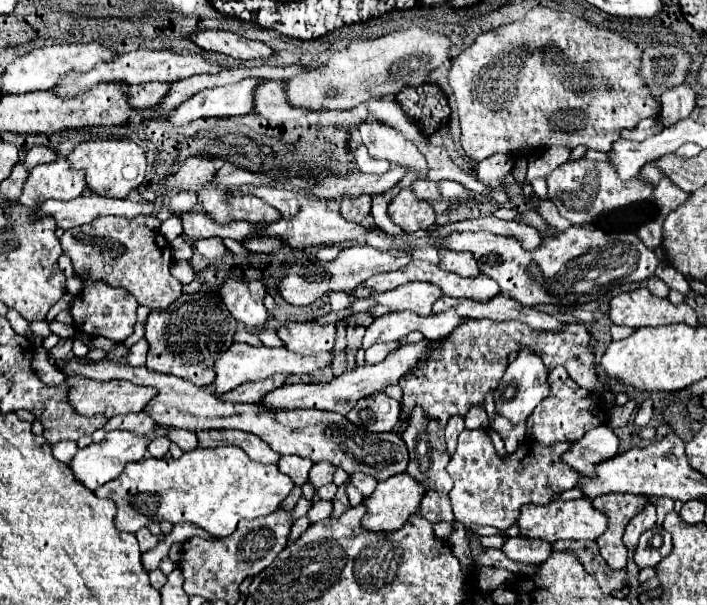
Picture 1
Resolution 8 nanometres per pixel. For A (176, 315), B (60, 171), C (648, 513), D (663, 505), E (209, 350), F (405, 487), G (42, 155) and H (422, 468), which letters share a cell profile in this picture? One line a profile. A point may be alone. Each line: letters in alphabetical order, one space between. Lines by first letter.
A E
B
C
D
F
G
H

